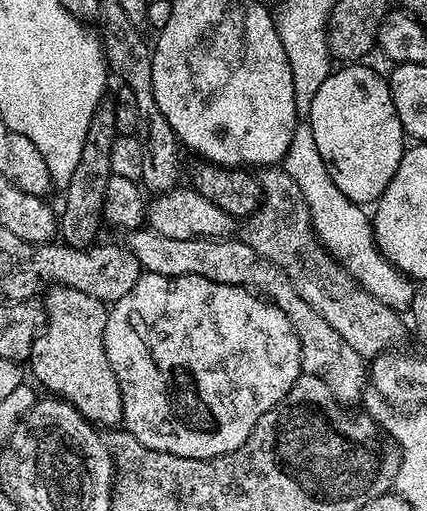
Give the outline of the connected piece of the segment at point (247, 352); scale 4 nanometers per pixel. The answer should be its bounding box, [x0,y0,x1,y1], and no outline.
[104,272,303,460]

